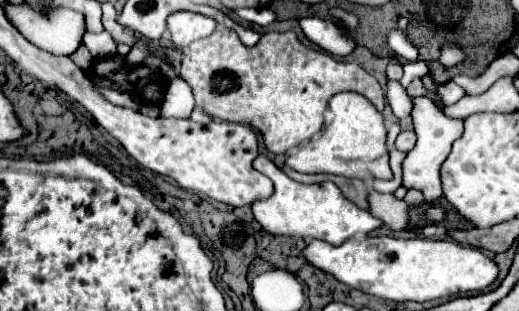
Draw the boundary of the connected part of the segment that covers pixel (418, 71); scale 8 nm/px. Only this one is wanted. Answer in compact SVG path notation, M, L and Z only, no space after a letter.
M416 60L416 62L406 62L406 64L404 64L404 76L402 76L400 84L402 84L404 90L408 90L408 86L410 86L410 82L412 82L414 78L424 78L426 74L428 74L428 68L426 68L424 62L420 62L420 60Z

